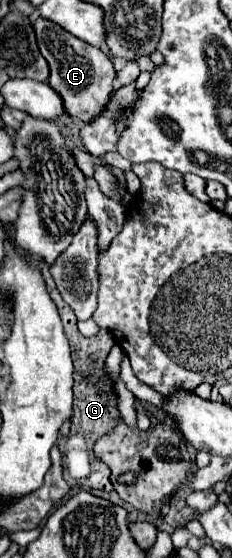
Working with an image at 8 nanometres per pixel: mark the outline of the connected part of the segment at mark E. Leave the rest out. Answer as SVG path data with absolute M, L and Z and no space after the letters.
M37 19L35 21L35 33L37 43L41 49L41 55L49 63L49 87L63 99L63 107L67 117L71 117L73 123L87 125L95 117L99 117L107 103L111 101L111 93L115 91L115 69L109 59L99 47L91 47L89 43L83 43L81 39L75 39L75 35L67 35L61 27L55 27L49 19Z

